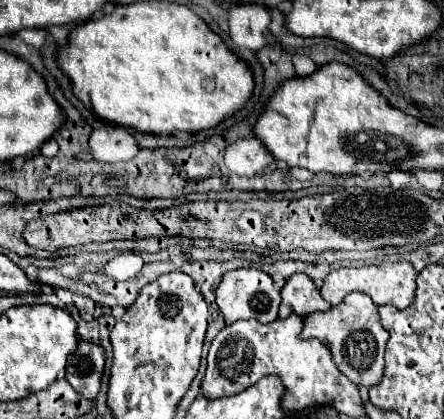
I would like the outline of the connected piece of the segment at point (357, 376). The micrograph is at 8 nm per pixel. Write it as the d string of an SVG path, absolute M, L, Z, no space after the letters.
M349 293L345 299L327 309L327 311L313 311L303 319L303 339L319 339L323 341L329 351L335 367L357 387L375 387L383 379L383 369L385 369L385 343L389 339L389 333L381 327L379 323L379 313L377 305L371 303L367 295L361 293Z

